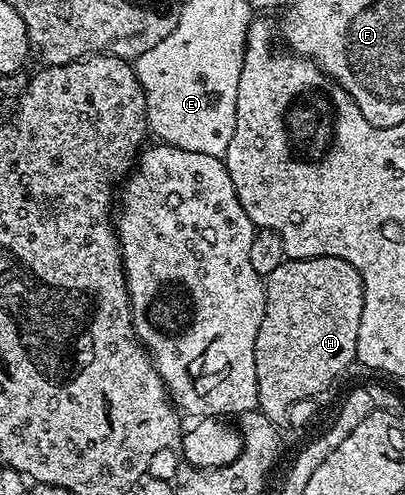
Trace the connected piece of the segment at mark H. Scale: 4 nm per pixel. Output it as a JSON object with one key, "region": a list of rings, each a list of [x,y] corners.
{"region":[[[312,257],[298,261],[286,259],[264,282],[263,323],[259,323],[259,335],[255,335],[257,403],[267,419],[281,427],[285,420],[290,420],[293,404],[320,398],[320,393],[331,388],[333,380],[357,361],[359,319],[363,319],[363,279],[359,271],[343,259]]]}

